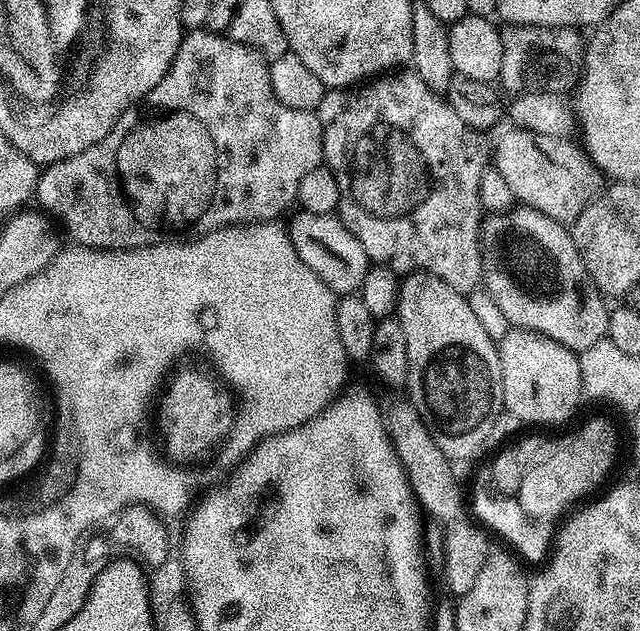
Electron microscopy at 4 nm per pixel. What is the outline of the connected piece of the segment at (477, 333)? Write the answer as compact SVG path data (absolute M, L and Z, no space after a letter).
M410 272L400 281L400 297L396 299L395 315L398 317L402 330L406 334L406 354L408 355L408 378L406 384L416 384L420 382L420 372L422 372L422 362L430 358L432 352L438 350L438 346L444 346L446 342L460 342L472 346L472 350L478 348L478 340L482 340L482 352L490 356L492 364L492 355L498 351L497 341L493 340L490 334L478 322L478 314L474 314L471 299L465 293L454 290L442 278L431 276L429 272Z

